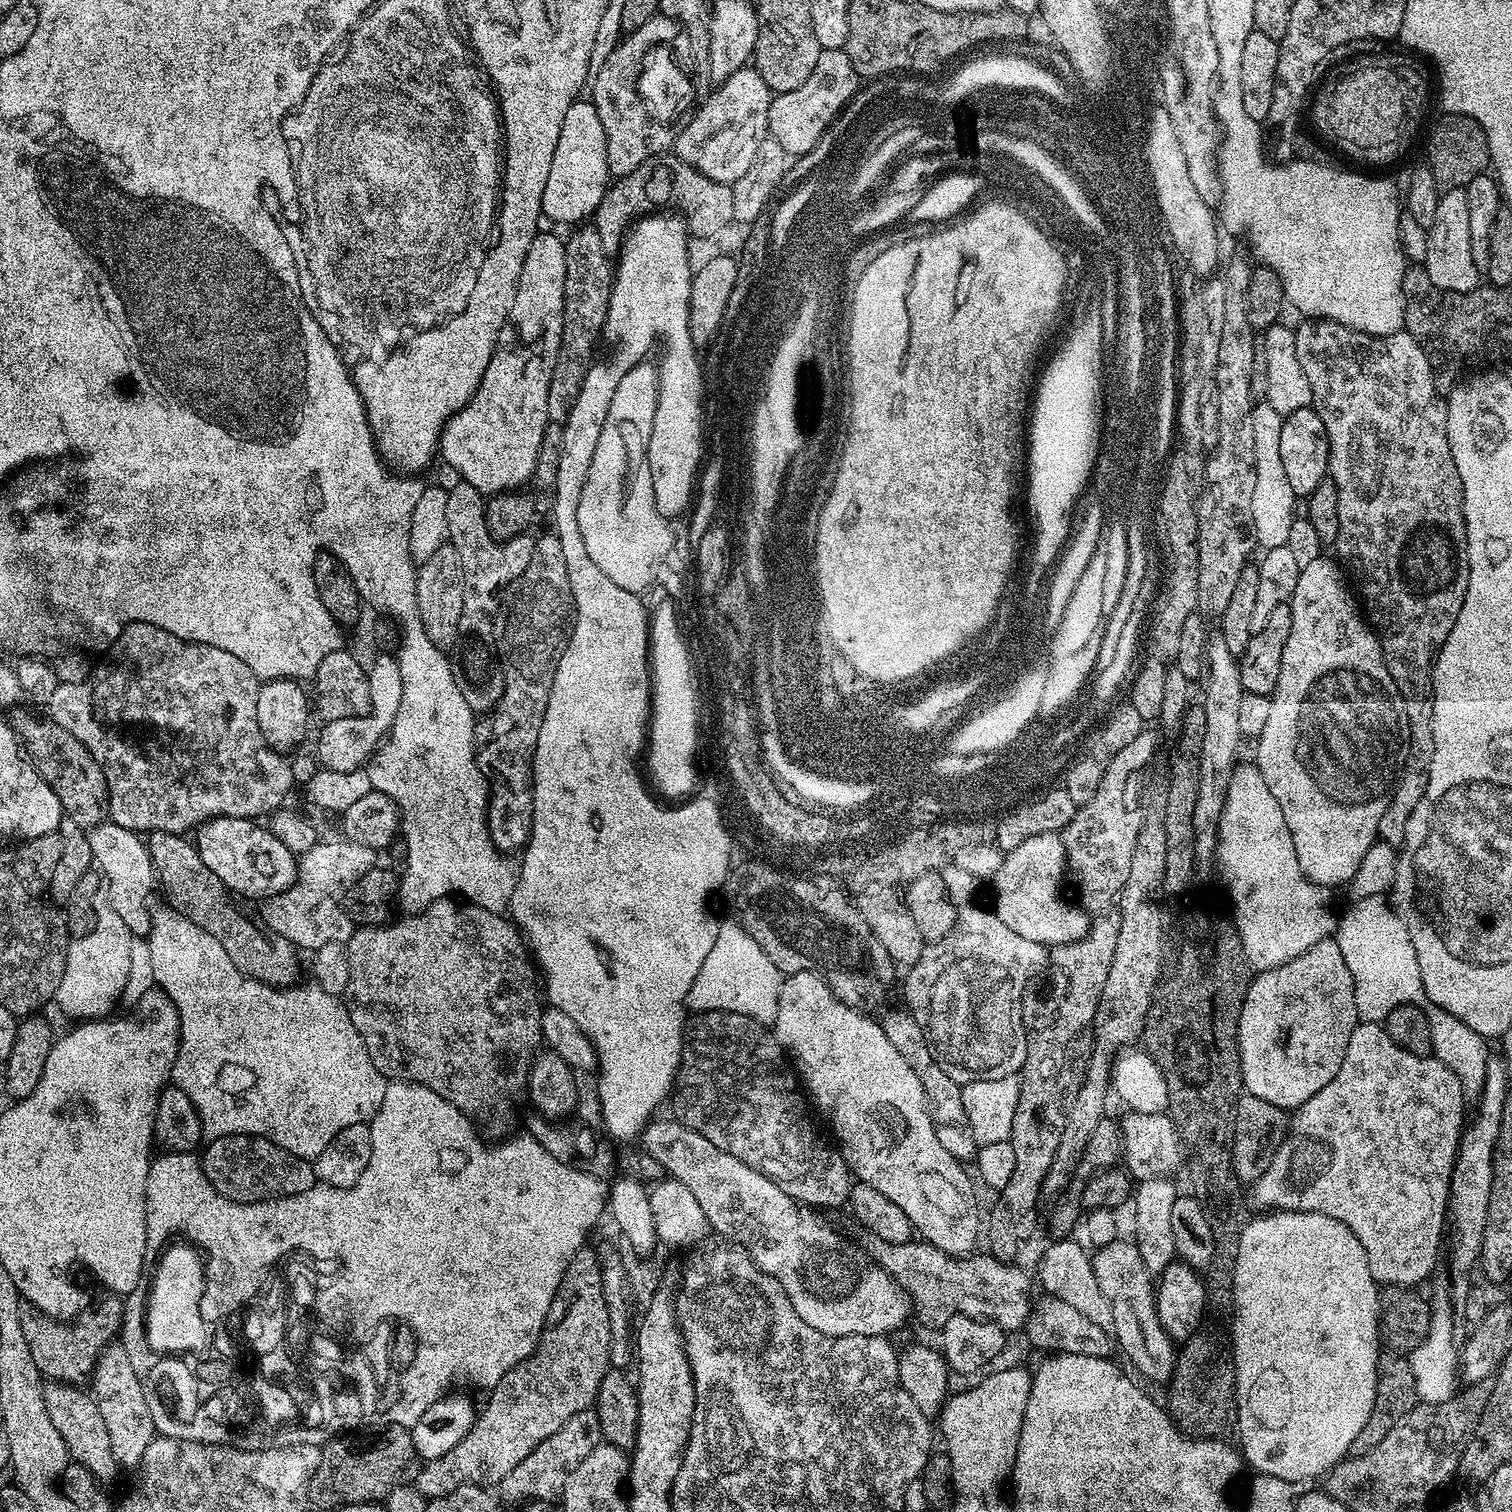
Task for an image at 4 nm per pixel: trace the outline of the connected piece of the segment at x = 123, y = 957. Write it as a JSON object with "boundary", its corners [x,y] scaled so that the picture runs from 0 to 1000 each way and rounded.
{"boundary":[[[66,586],[61,590],[61,596],[63,603],[63,610],[60,616],[51,619],[45,625],[44,639],[41,644],[41,649],[38,649],[38,655],[36,659],[38,664],[50,676],[60,676],[72,671],[74,666],[79,664],[79,658],[83,652],[83,646],[86,644],[86,626],[88,623],[87,616],[75,604],[73,599],[71,588]]]}

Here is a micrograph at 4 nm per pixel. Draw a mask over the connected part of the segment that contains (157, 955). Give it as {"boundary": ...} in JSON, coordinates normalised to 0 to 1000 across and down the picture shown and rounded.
{"boundary":[[[101,595],[100,599],[99,615],[97,621],[99,626],[99,640],[102,642],[101,649],[104,654],[113,660],[114,664],[116,667],[116,673],[119,675],[118,692],[116,700],[114,702],[113,714],[115,715],[116,719],[122,722],[126,726],[126,729],[128,729],[132,737],[132,745],[136,752],[172,751],[174,754],[178,754],[187,758],[192,763],[197,765],[198,767],[206,769],[208,768],[210,763],[213,763],[213,761],[216,761],[216,758],[218,758],[218,755],[222,751],[226,747],[229,747],[229,745],[243,743],[245,741],[253,731],[253,726],[255,726],[257,717],[255,716],[255,713],[247,705],[247,702],[236,683],[232,681],[214,683],[214,669],[212,667],[212,664],[206,656],[202,657],[201,661],[196,663],[196,673],[193,675],[188,675],[187,671],[185,670],[185,663],[181,659],[177,659],[175,657],[177,655],[171,650],[158,645],[155,636],[152,636],[149,628],[147,628],[147,626],[144,626],[144,623],[142,623],[142,620],[139,620],[139,618],[136,618],[136,615],[134,615],[130,611],[126,610],[120,603],[115,602],[114,599],[108,595]]]}

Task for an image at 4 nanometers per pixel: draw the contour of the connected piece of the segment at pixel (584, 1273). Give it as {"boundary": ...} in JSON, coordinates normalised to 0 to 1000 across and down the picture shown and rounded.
{"boundary":[[[389,824],[384,825],[384,827],[380,829],[377,832],[377,835],[374,837],[374,843],[372,843],[372,848],[369,848],[369,853],[366,856],[366,858],[364,861],[364,866],[361,869],[361,874],[360,878],[357,881],[357,887],[354,889],[354,892],[345,901],[343,901],[343,903],[340,903],[337,906],[333,911],[325,919],[323,929],[317,932],[315,940],[312,945],[308,948],[308,951],[306,951],[304,954],[299,959],[295,962],[292,962],[292,964],[286,966],[280,969],[280,972],[276,975],[274,978],[274,983],[282,991],[292,989],[292,988],[298,988],[298,985],[300,985],[306,981],[316,981],[318,983],[330,982],[332,978],[335,978],[335,975],[337,975],[337,972],[340,972],[340,970],[343,970],[343,967],[345,967],[345,964],[348,964],[348,962],[351,962],[351,959],[353,959],[353,956],[356,956],[356,954],[358,954],[361,951],[364,951],[364,948],[366,948],[366,946],[374,943],[374,940],[377,940],[377,938],[380,938],[380,935],[383,934],[388,934],[394,928],[394,923],[396,922],[396,917],[398,911],[403,907],[402,899],[403,898],[403,869],[402,864],[399,860],[399,849],[398,848],[398,843],[397,842],[397,833],[395,829],[391,828]]]}

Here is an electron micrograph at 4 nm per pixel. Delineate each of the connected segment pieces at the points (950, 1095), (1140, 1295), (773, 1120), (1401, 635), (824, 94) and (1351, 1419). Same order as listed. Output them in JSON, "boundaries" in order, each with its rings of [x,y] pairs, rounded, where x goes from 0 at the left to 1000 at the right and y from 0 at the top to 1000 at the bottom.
{"boundaries":[[[[588,666],[584,670],[585,672],[585,675],[583,674],[583,679],[586,687],[589,687],[591,694],[594,694],[594,697],[597,697],[597,700],[599,700],[599,702],[602,702],[602,708],[604,708],[604,710],[607,710],[607,716],[610,716],[610,724],[611,728],[614,730],[614,736],[616,740],[618,750],[620,750],[620,756],[632,767],[640,769],[642,767],[642,768],[646,764],[647,757],[644,753],[644,747],[642,747],[642,739],[639,739],[639,731],[636,731],[636,718],[633,714],[628,713],[628,710],[626,710],[626,708],[623,708],[623,705],[618,700],[616,693],[612,689],[607,676],[603,673],[603,669],[600,666],[595,666]]],[[[739,819],[731,824],[722,829],[724,845],[729,851],[729,856],[734,861],[737,868],[735,883],[737,888],[743,894],[743,897],[759,913],[767,917],[772,916],[775,911],[776,901],[776,888],[771,882],[765,868],[765,856],[763,843],[759,842],[755,831],[748,819]]],[[[460,670],[452,681],[452,693],[450,695],[446,728],[446,725],[446,737],[450,743],[464,750],[464,753],[472,755],[475,761],[485,763],[488,769],[493,769],[493,771],[509,778],[527,796],[536,798],[540,800],[556,799],[561,796],[565,778],[562,775],[558,765],[551,757],[550,759],[545,755],[544,750],[537,744],[537,741],[534,739],[535,728],[528,719],[527,710],[519,695],[519,691],[513,687],[513,682],[493,671]]],[[[865,210],[863,214],[856,215],[856,231],[858,231],[858,240],[861,241],[861,245],[866,252],[866,261],[868,261],[867,269],[870,271],[872,276],[874,276],[874,282],[877,282],[877,287],[880,292],[880,300],[878,301],[878,315],[885,321],[885,353],[882,360],[883,367],[886,372],[890,376],[891,380],[897,383],[899,388],[899,396],[901,397],[903,410],[909,416],[910,422],[913,425],[913,429],[915,431],[917,443],[919,448],[922,448],[922,454],[925,454],[925,459],[927,462],[929,474],[931,476],[932,489],[939,492],[932,493],[933,501],[932,509],[930,515],[927,515],[921,523],[919,533],[917,533],[917,538],[914,538],[913,544],[912,555],[919,558],[920,561],[927,562],[930,554],[930,544],[933,544],[933,538],[935,538],[935,533],[940,530],[944,519],[946,504],[947,503],[947,441],[950,439],[950,434],[952,428],[956,425],[959,417],[962,417],[962,411],[964,409],[964,403],[967,403],[967,398],[970,396],[971,390],[971,356],[968,353],[968,325],[964,311],[962,308],[962,303],[958,292],[958,268],[956,263],[950,257],[948,247],[940,229],[931,218],[927,218],[919,222],[907,222],[903,220],[899,220],[895,217],[891,217],[890,214],[886,214],[882,212],[874,212]]],[[[544,32],[536,52],[526,60],[515,62],[511,65],[508,76],[510,92],[515,95],[519,101],[536,100],[544,91],[545,87],[548,87],[549,83],[567,61],[567,51],[558,32]]],[[[846,800],[839,801],[838,803],[833,803],[831,807],[828,807],[822,810],[820,813],[820,821],[819,821],[819,827],[817,827],[817,839],[815,841],[815,851],[813,853],[813,860],[817,866],[815,868],[815,894],[813,892],[813,899],[816,903],[817,909],[817,944],[820,947],[820,955],[822,965],[834,976],[841,976],[848,978],[849,979],[858,979],[860,981],[865,980],[865,978],[869,976],[875,977],[883,968],[886,968],[892,962],[896,951],[898,951],[898,946],[901,946],[901,943],[903,943],[903,938],[906,938],[906,933],[909,930],[909,925],[910,924],[910,904],[911,903],[911,898],[914,894],[913,888],[913,852],[909,845],[906,843],[906,835],[903,835],[903,827],[901,827],[901,821],[898,821],[898,819],[896,819],[896,816],[888,808],[885,808],[885,806],[880,806],[877,803],[872,803],[871,802],[847,802]]]]}

